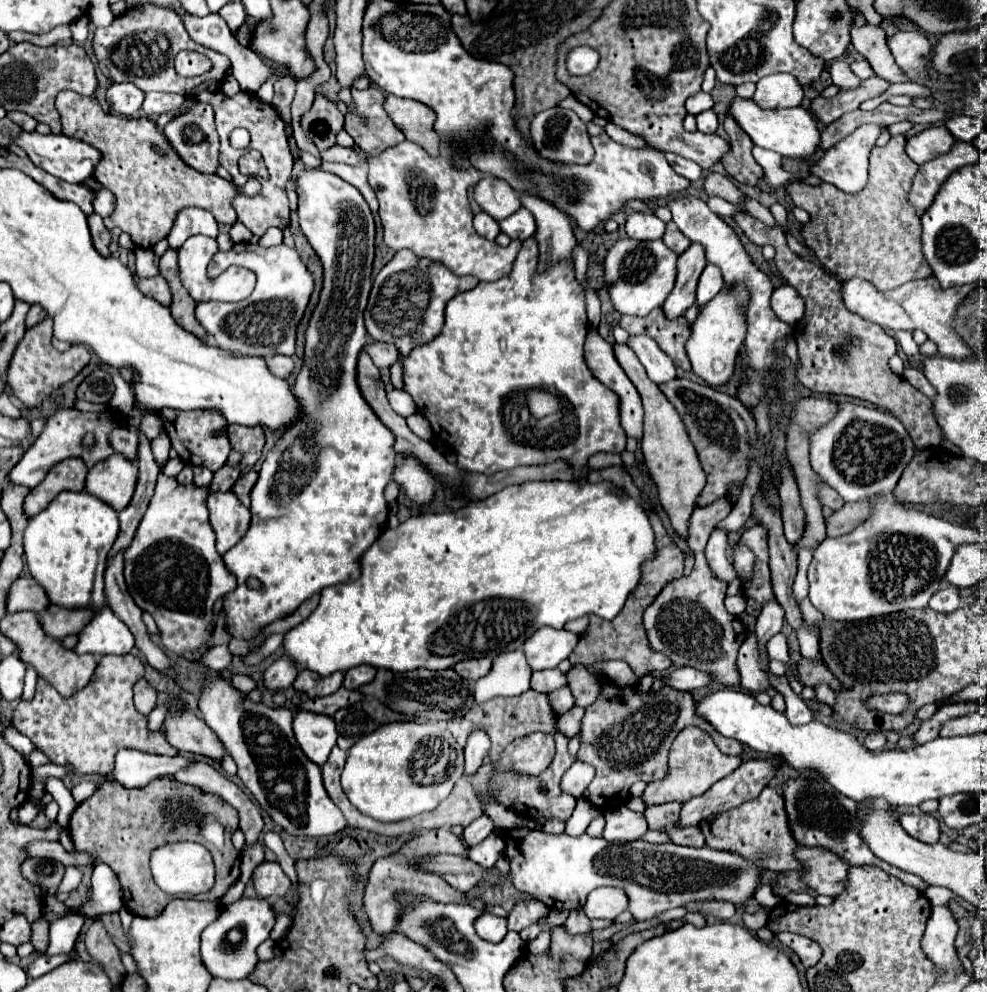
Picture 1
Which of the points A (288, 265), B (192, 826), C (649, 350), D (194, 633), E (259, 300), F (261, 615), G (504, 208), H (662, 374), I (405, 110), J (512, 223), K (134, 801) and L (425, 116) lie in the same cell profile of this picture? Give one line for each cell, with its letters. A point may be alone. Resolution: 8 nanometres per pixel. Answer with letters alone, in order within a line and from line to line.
A E
B K
C H
D
F
G
I L
J

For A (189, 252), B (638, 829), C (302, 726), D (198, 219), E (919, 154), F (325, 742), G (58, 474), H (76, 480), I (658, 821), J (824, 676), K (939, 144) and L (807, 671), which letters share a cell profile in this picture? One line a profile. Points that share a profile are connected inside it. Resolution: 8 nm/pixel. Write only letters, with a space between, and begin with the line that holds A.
A
B
C F
D
E K
G H
I
J L

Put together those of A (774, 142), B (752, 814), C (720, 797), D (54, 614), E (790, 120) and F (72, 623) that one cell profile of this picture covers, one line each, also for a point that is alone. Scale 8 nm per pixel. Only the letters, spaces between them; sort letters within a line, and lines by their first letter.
A E
B
C
D F

